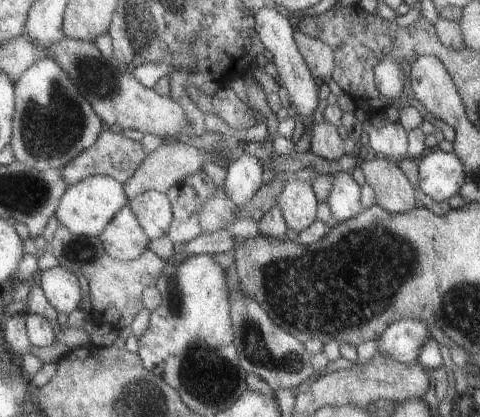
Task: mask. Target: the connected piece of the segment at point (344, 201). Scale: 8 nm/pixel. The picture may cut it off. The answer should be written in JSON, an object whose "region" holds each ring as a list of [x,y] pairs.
{"region":[[[347,172],[333,173],[333,188],[328,198],[328,205],[333,223],[341,223],[355,218],[363,211],[361,204],[361,186],[355,182],[355,178]]]}

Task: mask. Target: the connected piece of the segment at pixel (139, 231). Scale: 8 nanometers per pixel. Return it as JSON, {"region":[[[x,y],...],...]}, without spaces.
{"region":[[[130,204],[121,208],[99,237],[109,256],[123,261],[139,258],[150,240]]]}

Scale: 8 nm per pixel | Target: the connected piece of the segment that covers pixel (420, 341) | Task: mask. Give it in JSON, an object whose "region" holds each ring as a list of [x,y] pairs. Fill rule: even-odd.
{"region":[[[401,319],[391,324],[377,339],[378,352],[395,360],[411,364],[417,362],[421,348],[433,338],[431,326],[417,319]]]}

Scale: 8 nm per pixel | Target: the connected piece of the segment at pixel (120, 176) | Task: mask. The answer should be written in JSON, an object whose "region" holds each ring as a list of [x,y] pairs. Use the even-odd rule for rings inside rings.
{"region":[[[107,130],[101,132],[100,138],[97,139],[97,142],[92,147],[81,152],[67,166],[61,167],[61,176],[65,176],[69,187],[95,175],[112,176],[125,184],[137,172],[137,169],[143,164],[145,158],[147,158],[147,155],[140,141],[129,139],[123,133]]]}

